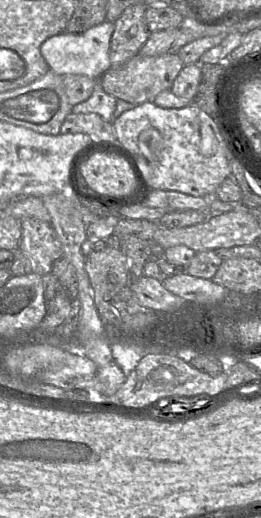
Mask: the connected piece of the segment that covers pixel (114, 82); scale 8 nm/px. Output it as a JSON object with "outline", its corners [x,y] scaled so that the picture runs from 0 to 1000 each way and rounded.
{"outline":[[[678,102],[613,108],[525,104],[471,125],[425,129],[379,156],[406,180],[510,203],[533,203],[559,195],[586,195],[621,176],[651,174],[705,127]]]}

